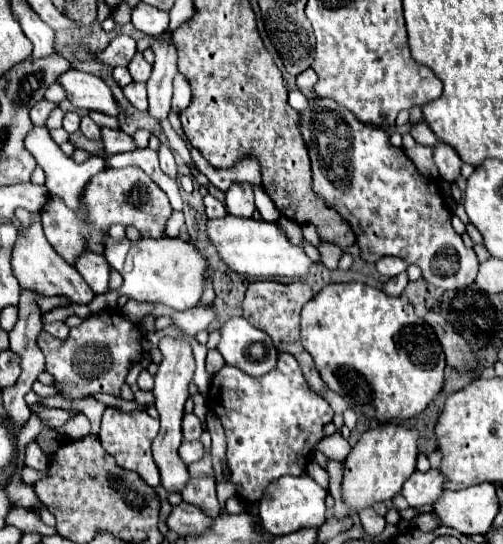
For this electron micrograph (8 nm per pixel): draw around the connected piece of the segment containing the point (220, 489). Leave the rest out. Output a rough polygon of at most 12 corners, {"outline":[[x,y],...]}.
{"outline":[[229,481],[217,483],[216,494],[221,514],[226,514],[225,503],[236,495],[236,487]]}

